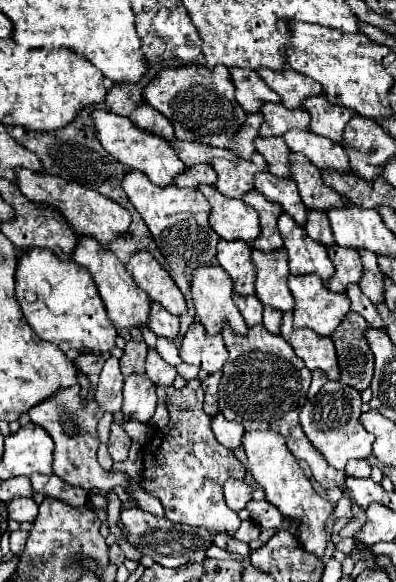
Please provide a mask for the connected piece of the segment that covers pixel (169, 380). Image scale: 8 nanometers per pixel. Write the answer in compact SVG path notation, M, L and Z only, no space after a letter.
M148 349L148 357L146 357L146 377L156 383L156 385L172 385L176 379L176 369L168 363L164 363L164 359L160 357L160 353L156 349Z

